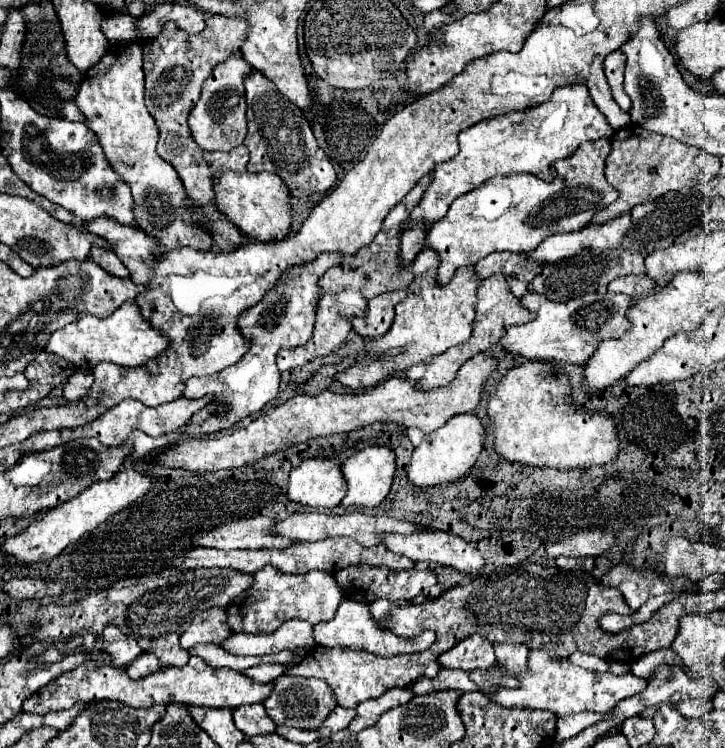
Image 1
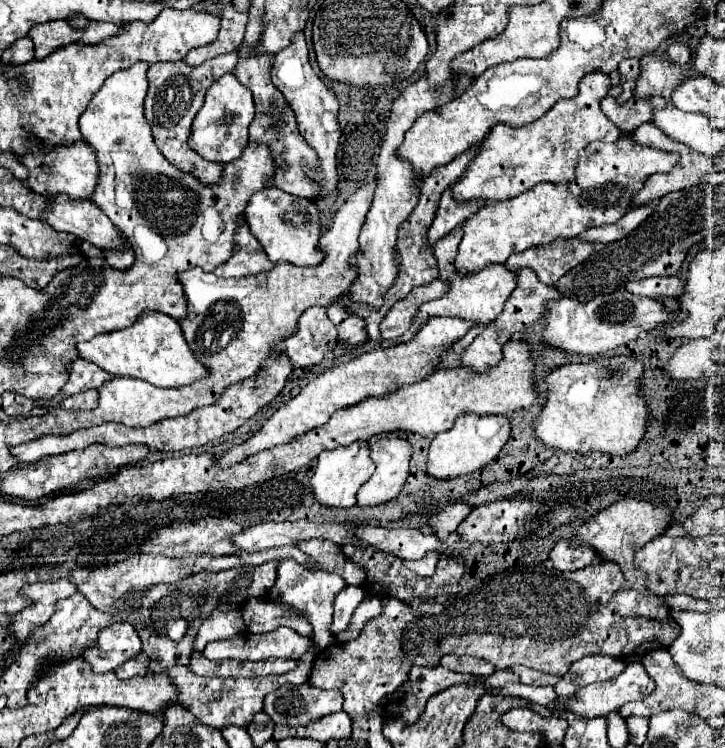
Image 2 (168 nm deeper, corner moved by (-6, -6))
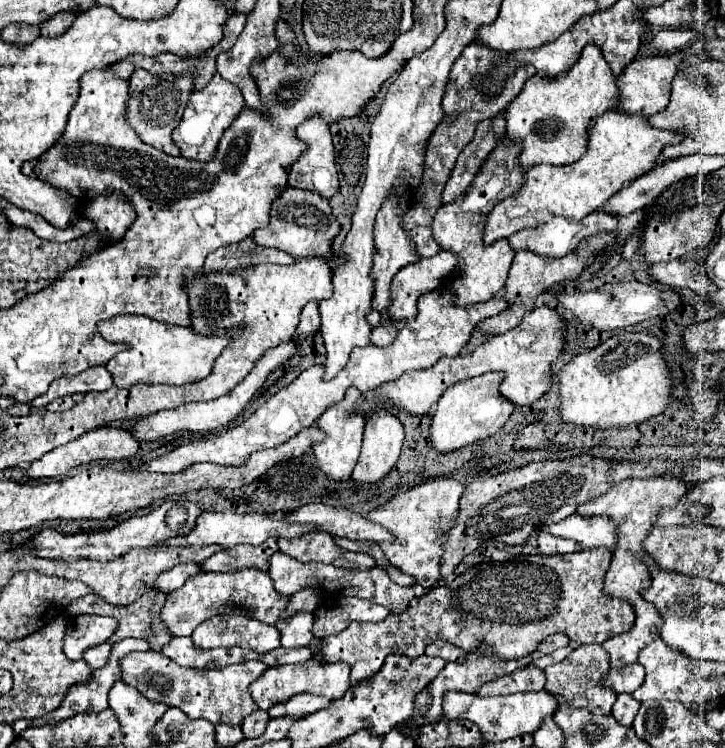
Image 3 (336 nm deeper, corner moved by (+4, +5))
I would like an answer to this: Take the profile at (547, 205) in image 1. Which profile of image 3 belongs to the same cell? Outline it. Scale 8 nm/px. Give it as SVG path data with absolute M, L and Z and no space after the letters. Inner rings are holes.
M604 112L594 128L588 130L588 150L584 156L568 166L540 164L524 174L520 190L488 212L484 222L484 246L496 240L508 238L518 230L534 228L544 222L546 216L564 216L568 220L582 220L606 204L616 192L626 188L638 176L650 172L656 164L658 152L668 144L678 144L682 136L678 132L654 130L646 124L644 116L622 116Z

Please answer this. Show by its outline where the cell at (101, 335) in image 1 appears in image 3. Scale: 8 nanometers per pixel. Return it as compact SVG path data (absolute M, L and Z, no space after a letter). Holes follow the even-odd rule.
M114 316L98 322L98 332L104 340L112 344L126 344L106 368L114 378L116 386L126 384L186 384L202 380L210 374L214 360L230 342L228 332L216 332L214 336L198 336L192 328L182 328L168 322L158 322L146 316Z

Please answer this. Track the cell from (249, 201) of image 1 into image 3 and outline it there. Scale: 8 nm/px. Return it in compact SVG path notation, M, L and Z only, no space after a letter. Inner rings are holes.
M284 186L280 196L272 202L268 226L256 230L252 238L260 246L278 248L294 258L310 258L310 256L330 256L330 244L338 236L338 232L340 224L332 216L326 198L316 196L310 190L296 190Z

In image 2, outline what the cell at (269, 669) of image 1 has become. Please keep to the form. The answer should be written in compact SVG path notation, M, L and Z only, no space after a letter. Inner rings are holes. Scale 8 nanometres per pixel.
M304 653L300 657L300 665L290 673L264 675L264 677L252 677L252 679L244 679L244 677L238 677L238 679L232 679L232 677L228 677L228 679L200 677L200 675L194 675L188 667L170 667L164 673L176 685L178 695L180 695L180 705L184 709L188 709L200 723L214 727L214 729L222 729L222 727L228 727L228 725L248 727L248 723L252 723L252 717L262 711L264 695L276 691L284 683L294 683L294 685L304 683L310 677L312 663L314 663L314 655Z

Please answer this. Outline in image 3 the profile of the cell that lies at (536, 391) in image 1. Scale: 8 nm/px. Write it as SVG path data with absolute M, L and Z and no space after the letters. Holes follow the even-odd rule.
M618 332L596 348L574 356L556 372L560 384L558 396L558 416L564 424L572 426L598 426L608 428L628 428L630 424L642 424L656 414L662 414L668 404L670 394L670 372L664 364L662 340L644 332Z

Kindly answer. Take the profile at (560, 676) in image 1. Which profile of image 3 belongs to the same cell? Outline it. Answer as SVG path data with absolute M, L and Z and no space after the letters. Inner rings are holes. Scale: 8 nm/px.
M636 662L636 664L626 664L618 670L610 668L602 684L620 694L620 692L634 692L642 684L642 680L644 680L644 666Z

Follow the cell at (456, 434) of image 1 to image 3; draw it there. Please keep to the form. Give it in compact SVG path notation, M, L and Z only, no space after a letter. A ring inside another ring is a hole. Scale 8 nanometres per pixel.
M498 372L482 374L476 378L462 380L456 386L450 386L440 396L436 412L432 416L432 426L430 426L430 444L434 450L442 454L454 452L502 430L502 426L506 424L506 420L514 410L514 404L510 404L506 398L500 396L498 392L500 380L502 380L502 374Z

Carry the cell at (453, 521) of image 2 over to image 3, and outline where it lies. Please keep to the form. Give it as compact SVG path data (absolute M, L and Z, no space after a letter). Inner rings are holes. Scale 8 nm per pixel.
M450 478L430 480L394 496L388 504L368 514L368 520L374 520L376 524L386 524L386 528L394 534L394 542L380 544L386 558L402 572L414 576L422 588L434 588L440 580L438 564L442 556L442 546L438 544L438 536L444 532L442 524L446 524L446 528L454 524L458 516L458 500L462 494L464 484L456 480Z

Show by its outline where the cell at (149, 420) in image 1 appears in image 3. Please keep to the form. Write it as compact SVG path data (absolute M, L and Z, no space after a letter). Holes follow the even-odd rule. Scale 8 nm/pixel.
M292 340L288 342L280 342L272 348L268 348L260 358L258 362L254 364L252 372L232 388L232 392L216 398L216 400L210 400L210 402L192 402L192 404L182 404L178 408L172 408L172 410L162 410L162 412L156 412L156 414L148 414L148 416L142 416L142 418L136 418L132 422L132 428L130 428L130 434L138 440L138 442L144 442L144 440L162 440L170 434L178 434L178 432L212 432L212 430L220 430L222 426L226 426L230 420L234 420L242 410L244 406L250 402L250 398L256 394L256 390L262 388L262 384L266 382L266 378L276 370L280 368L292 354L296 352L296 344Z

